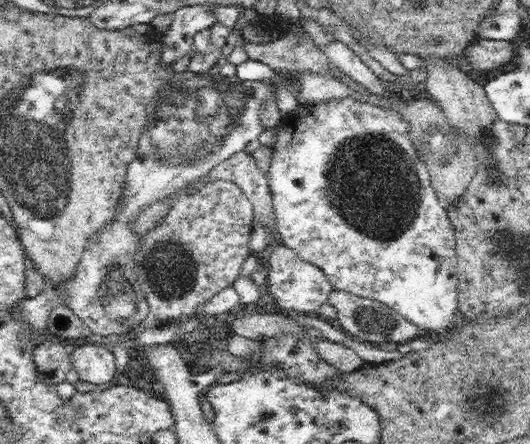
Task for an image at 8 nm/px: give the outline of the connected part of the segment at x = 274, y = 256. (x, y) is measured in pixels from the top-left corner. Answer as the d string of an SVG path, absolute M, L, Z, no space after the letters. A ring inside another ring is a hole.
M284 243L270 246L266 255L268 288L265 289L265 292L272 295L274 304L282 312L290 311L296 314L318 315L320 308L328 303L329 295L333 291L322 270L300 258L294 249L288 248Z

